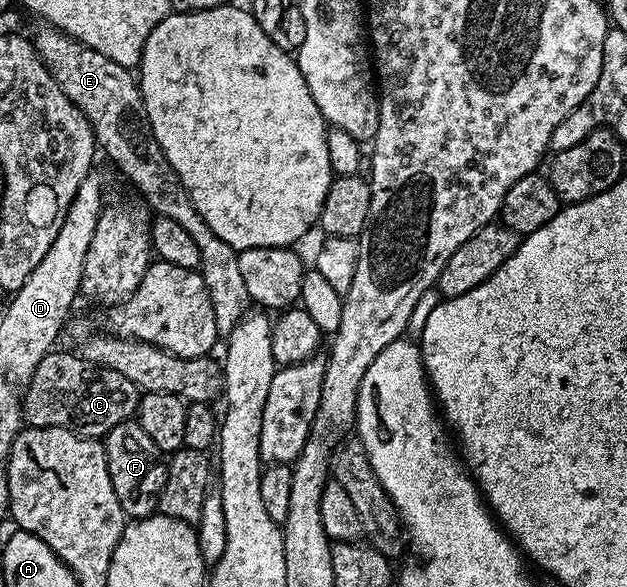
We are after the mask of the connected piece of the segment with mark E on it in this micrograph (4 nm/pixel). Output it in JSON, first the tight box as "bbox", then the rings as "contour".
{"bbox":[32,27,252,335],"contour":[[[42,27],[38,34],[33,34],[32,40],[39,59],[48,67],[51,77],[56,79],[56,83],[68,95],[68,99],[72,99],[72,103],[76,103],[82,114],[88,119],[94,132],[97,148],[101,152],[103,149],[114,160],[115,167],[138,188],[139,195],[143,197],[139,198],[144,202],[147,210],[151,214],[167,217],[180,223],[180,227],[184,227],[184,231],[188,232],[188,235],[195,241],[200,252],[199,268],[205,286],[208,288],[213,315],[216,318],[216,327],[219,334],[228,335],[247,316],[252,305],[248,287],[245,286],[244,278],[241,277],[239,250],[232,248],[230,244],[220,239],[208,223],[204,222],[204,215],[200,215],[200,211],[196,211],[180,175],[176,175],[172,163],[168,163],[160,143],[156,143],[154,134],[150,132],[148,111],[144,107],[139,78],[131,70],[120,67],[120,63],[112,63],[112,59],[108,59],[108,55],[100,55],[100,51],[88,47],[83,41],[77,41],[59,29]]]}

